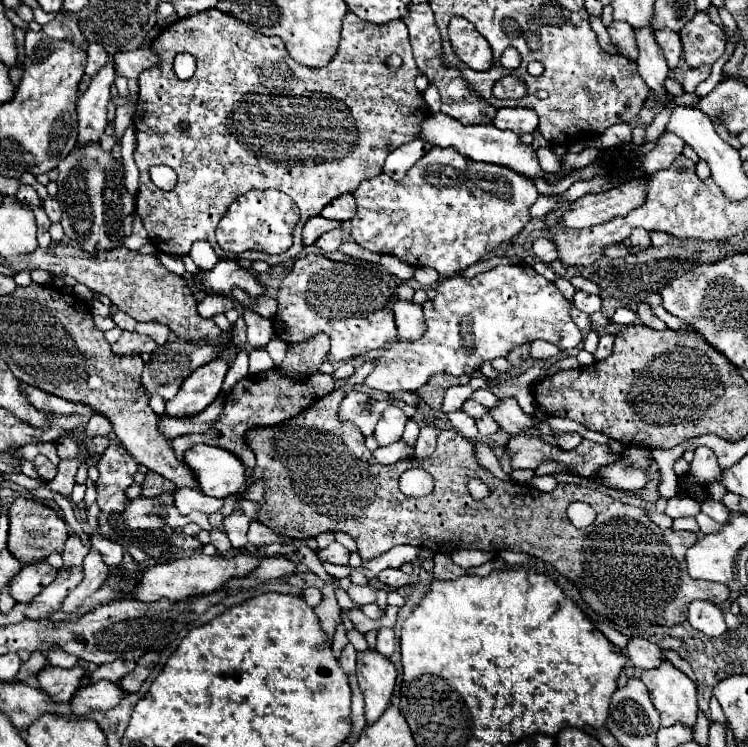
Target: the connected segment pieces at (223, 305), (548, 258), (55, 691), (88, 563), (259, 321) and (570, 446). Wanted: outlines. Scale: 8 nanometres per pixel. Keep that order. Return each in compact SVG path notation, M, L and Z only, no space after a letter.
M207 294L205 300L199 302L199 314L203 318L213 318L217 314L225 314L231 308L233 308L233 300L225 298L221 294Z
M537 238L537 240L533 242L533 254L535 254L541 262L551 264L553 260L557 260L557 246L555 246L551 240L547 240L547 238Z
M45 666L39 674L39 688L53 700L53 702L69 702L73 698L73 692L79 688L79 680L85 676L85 670L79 668L53 668Z
M93 548L83 560L83 572L85 572L85 576L83 576L81 584L73 592L69 592L69 596L65 598L63 612L75 612L87 596L97 592L105 584L105 580L109 578L111 568L103 562L101 554Z
M246 308L244 309L244 320L247 327L247 332L249 332L249 344L253 348L263 348L269 338L273 336L273 324L271 320L263 318L259 314L256 314L254 311Z
M563 434L561 438L557 438L557 444L563 450L575 450L581 444L581 440L583 440L583 436L579 436L579 434Z

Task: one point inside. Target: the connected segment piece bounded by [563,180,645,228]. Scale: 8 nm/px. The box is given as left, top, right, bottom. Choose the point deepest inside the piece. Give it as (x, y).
(592, 209)

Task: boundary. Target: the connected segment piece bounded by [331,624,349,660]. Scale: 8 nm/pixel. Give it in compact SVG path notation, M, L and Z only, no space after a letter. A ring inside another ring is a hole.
M339 624L339 628L337 628L337 632L335 632L335 638L333 638L333 654L335 654L335 658L339 660L341 658L341 652L343 652L343 648L347 646L347 636L345 636L345 626L343 624Z

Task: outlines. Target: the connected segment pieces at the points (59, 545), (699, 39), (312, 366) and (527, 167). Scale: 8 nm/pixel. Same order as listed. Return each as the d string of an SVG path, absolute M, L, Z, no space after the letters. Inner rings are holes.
M17 498L13 504L9 504L7 516L9 516L9 552L21 564L37 564L39 560L45 560L53 552L63 552L63 546L69 538L67 524L51 508L35 500Z
M697 12L679 36L683 42L685 62L691 68L713 66L725 54L725 34L711 22L709 12Z
M319 332L305 342L289 344L285 360L277 366L277 372L291 380L305 380L319 372L319 366L327 360L329 336Z
M441 112L431 114L429 120L425 120L425 128L421 128L421 136L423 140L429 140L429 144L433 146L453 146L455 150L459 150L463 156L469 156L471 160L479 160L479 162L493 162L493 164L501 164L507 168L513 168L529 178L537 178L537 176L545 176L545 172L539 168L537 162L537 154L531 146L521 144L517 140L517 136L513 132L505 132L495 128L493 124L479 124L479 126L463 126L461 122L453 120L451 116L443 116Z

